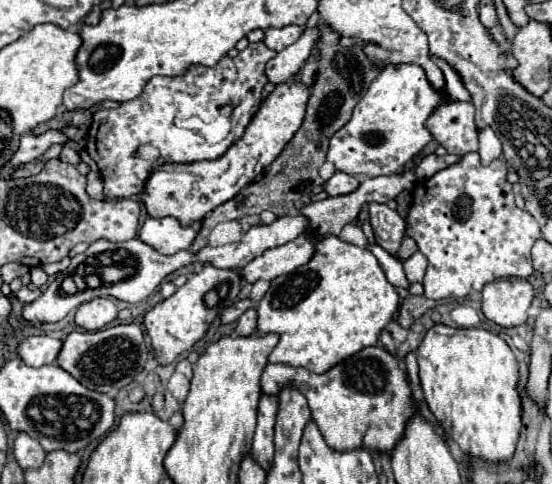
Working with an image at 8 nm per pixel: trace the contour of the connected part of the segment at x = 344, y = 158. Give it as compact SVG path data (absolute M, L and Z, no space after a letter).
M431 56L431 60L435 60L443 72L443 92L427 84L427 74L417 64L387 64L381 70L381 74L371 82L365 96L355 106L351 120L331 138L327 160L333 162L337 170L351 176L383 176L399 172L405 162L409 162L425 144L433 140L425 122L431 112L443 104L443 100L471 102L471 94L467 92L455 68L437 56Z

